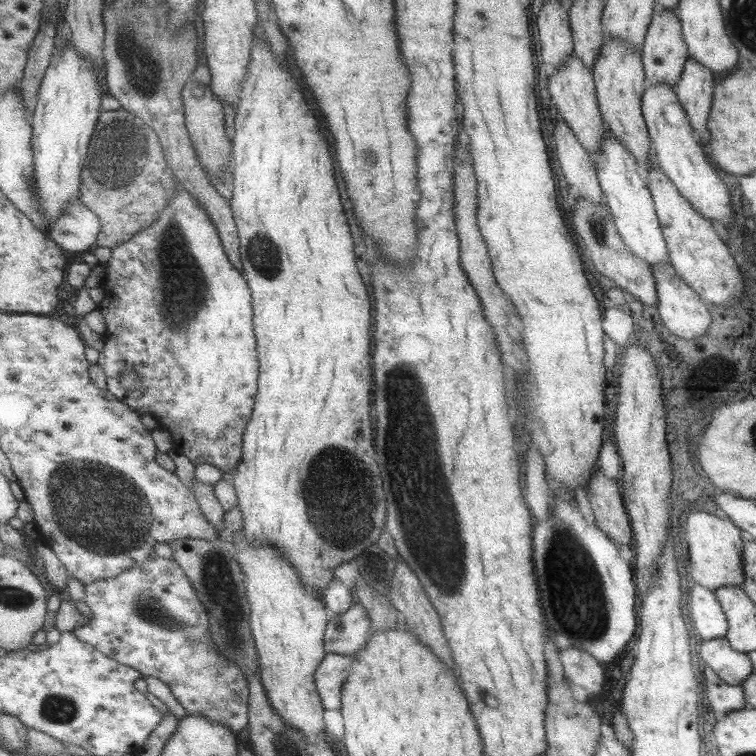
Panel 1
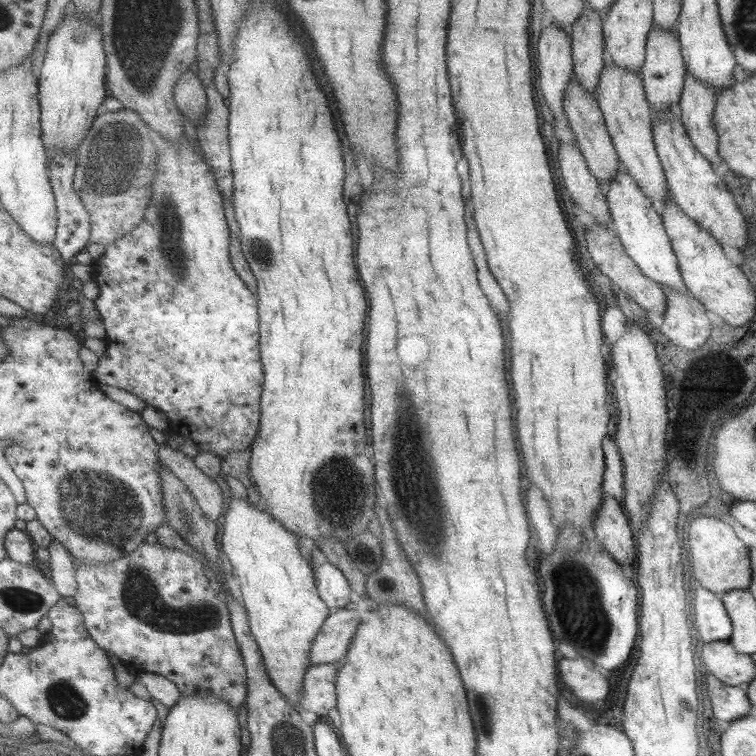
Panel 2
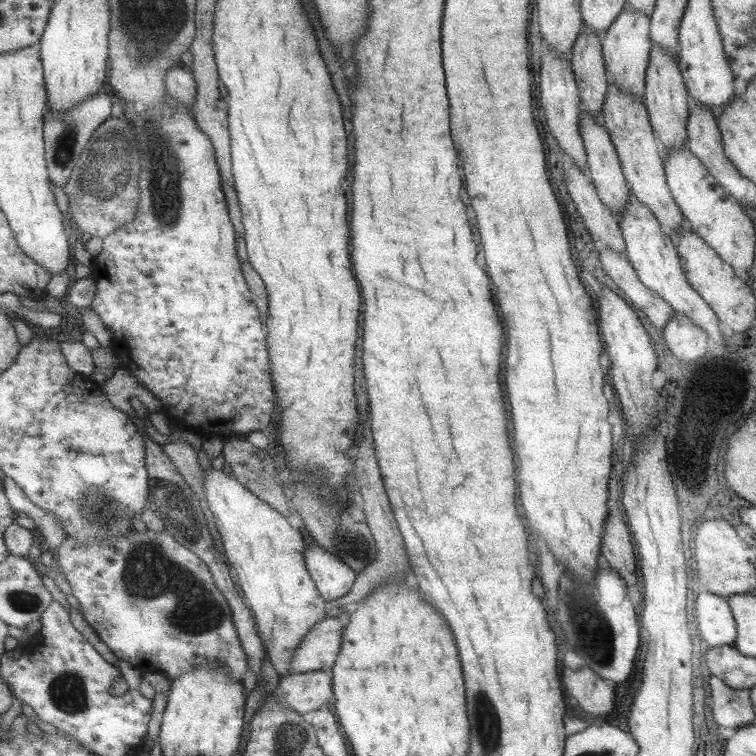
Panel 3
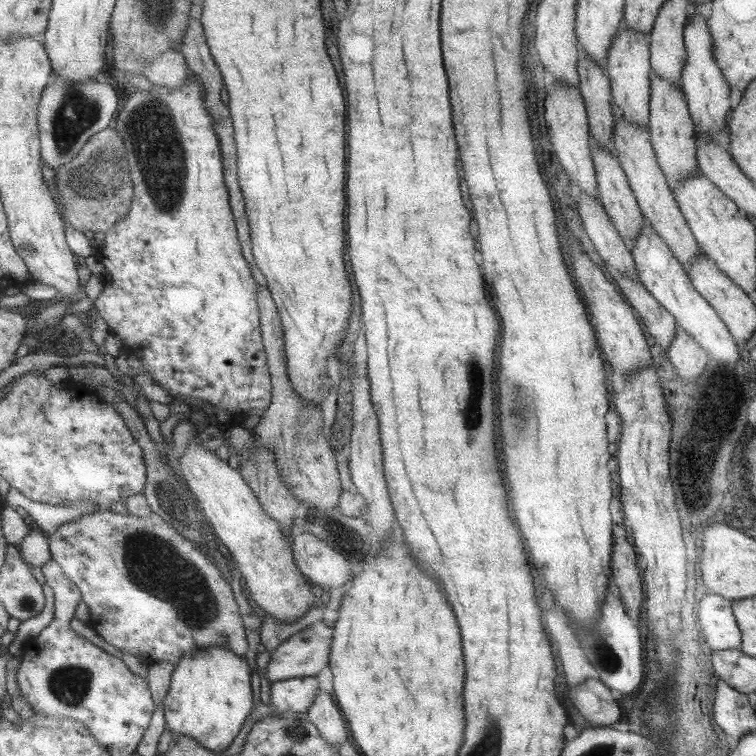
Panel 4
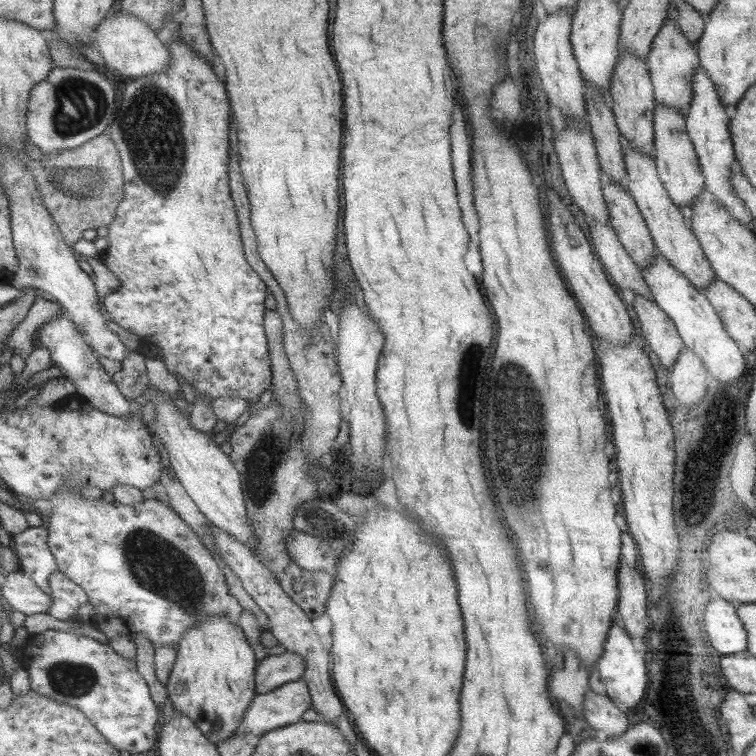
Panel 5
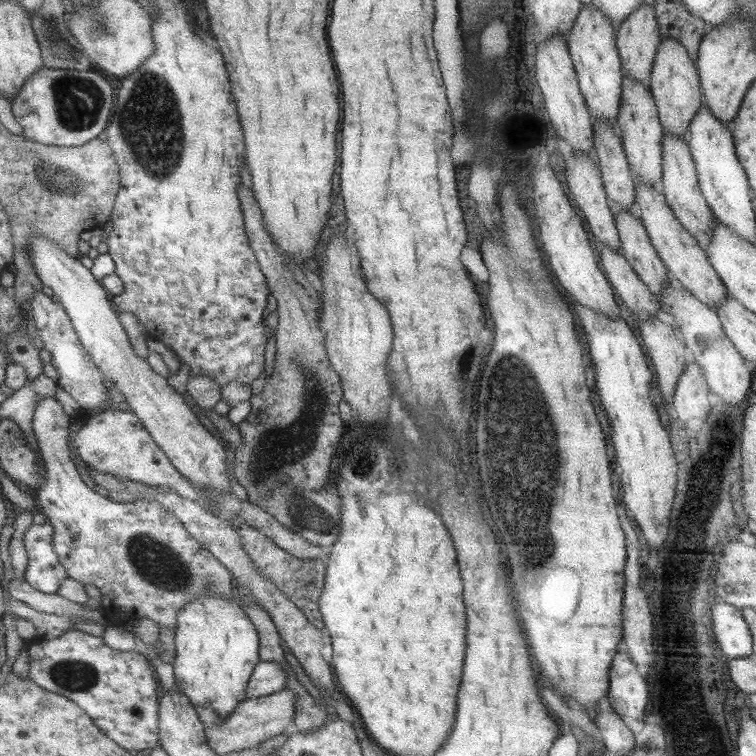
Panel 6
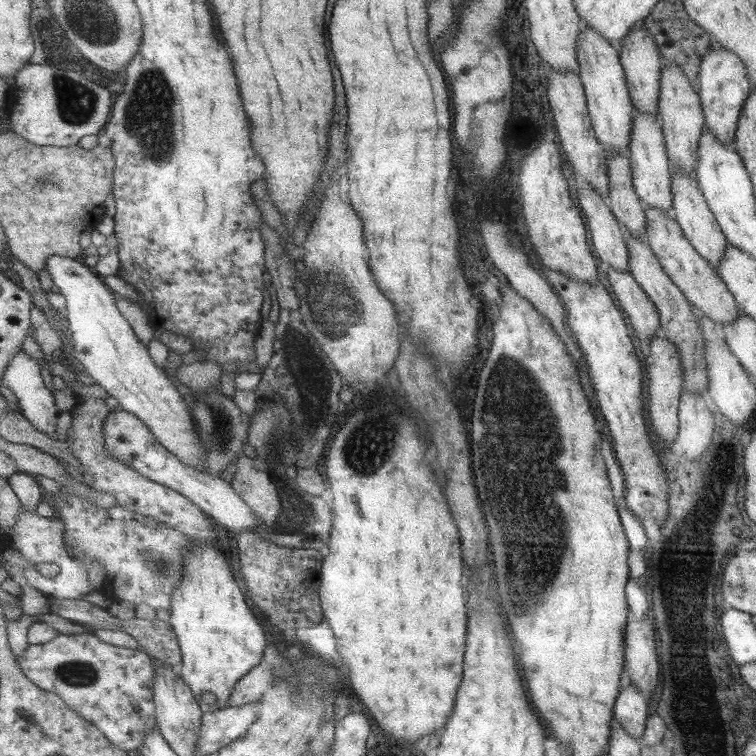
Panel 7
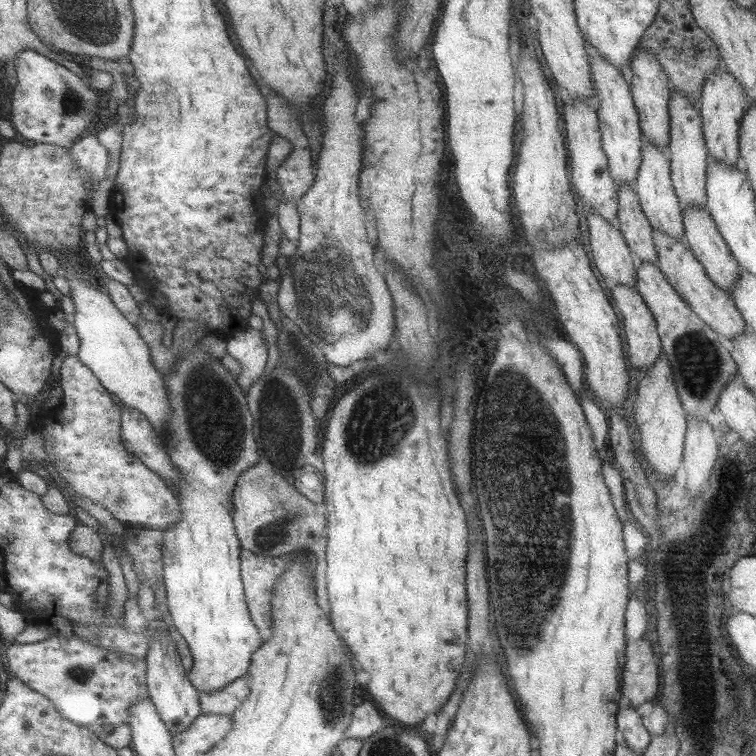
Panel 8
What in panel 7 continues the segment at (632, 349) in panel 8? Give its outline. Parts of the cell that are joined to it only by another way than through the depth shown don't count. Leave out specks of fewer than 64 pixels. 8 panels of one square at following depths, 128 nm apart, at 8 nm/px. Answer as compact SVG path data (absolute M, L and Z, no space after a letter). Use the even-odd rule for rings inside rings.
M610 267L607 268L607 274L614 296L630 318L636 336L640 342L650 342L660 326L660 314L656 305L642 291L629 270L614 270Z

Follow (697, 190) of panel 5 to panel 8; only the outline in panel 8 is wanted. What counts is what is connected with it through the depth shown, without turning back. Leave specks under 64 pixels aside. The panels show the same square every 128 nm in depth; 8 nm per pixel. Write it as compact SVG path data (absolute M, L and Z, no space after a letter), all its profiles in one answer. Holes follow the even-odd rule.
M684 206L682 208L682 217L684 217L684 222L682 223L684 223L685 242L689 245L694 257L704 267L708 278L731 296L732 286L736 284L736 278L740 278L742 267L732 255L723 237L719 234L715 220L707 208L696 208L696 206Z

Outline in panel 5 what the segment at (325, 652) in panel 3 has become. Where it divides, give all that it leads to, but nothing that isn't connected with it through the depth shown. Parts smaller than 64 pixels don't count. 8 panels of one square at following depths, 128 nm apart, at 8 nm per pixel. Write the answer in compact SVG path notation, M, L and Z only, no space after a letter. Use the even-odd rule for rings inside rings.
M289 649L280 655L266 656L258 669L258 692L266 694L296 682L304 678L306 669L308 660Z

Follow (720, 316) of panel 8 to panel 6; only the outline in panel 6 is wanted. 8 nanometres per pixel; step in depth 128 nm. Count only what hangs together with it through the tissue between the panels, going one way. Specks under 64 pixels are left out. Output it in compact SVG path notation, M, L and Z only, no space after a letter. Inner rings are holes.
M640 180L635 183L635 189L636 202L631 211L638 214L643 222L649 240L656 249L658 257L669 270L671 278L677 284L684 286L685 290L688 290L699 302L717 310L717 307L725 302L729 293L716 269L710 265L705 248L682 227L682 223L668 206L660 186L652 186Z

